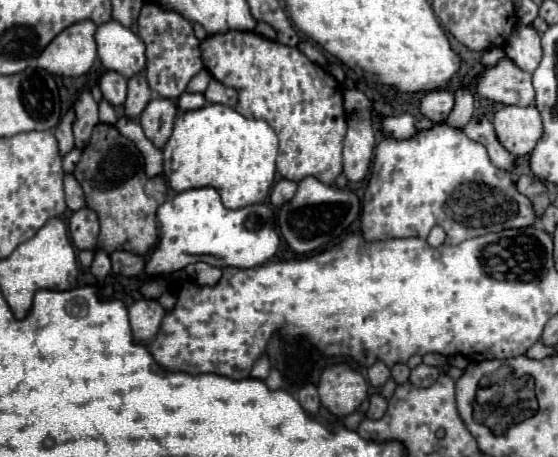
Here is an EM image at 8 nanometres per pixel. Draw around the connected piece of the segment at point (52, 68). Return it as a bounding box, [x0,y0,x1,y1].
[38,20,96,76]

